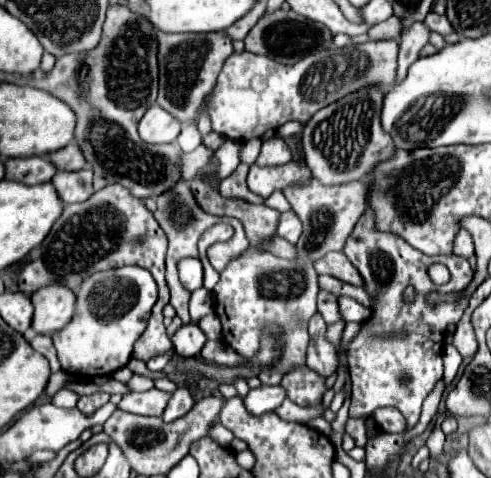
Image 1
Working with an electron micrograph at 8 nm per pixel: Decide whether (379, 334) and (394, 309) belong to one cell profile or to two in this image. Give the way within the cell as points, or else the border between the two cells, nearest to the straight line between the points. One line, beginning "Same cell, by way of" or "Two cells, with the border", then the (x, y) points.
Same cell, by way of (389, 322)

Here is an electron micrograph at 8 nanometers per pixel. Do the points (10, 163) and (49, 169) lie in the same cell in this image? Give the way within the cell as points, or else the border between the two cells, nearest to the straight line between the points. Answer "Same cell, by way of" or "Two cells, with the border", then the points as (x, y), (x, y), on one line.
Same cell, by way of (47, 167)

